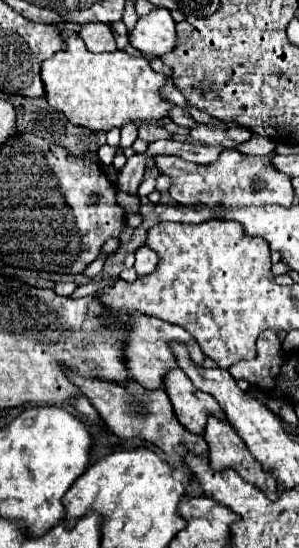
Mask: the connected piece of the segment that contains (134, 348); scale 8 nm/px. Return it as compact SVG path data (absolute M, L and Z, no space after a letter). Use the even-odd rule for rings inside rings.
M136 314L132 318L128 318L128 326L130 326L130 334L128 334L128 342L126 342L126 366L128 366L128 372L130 376L142 384L144 388L148 390L158 390L164 386L164 376L172 370L172 368L178 368L176 364L176 358L170 350L170 342L182 342L186 344L188 348L188 354L192 358L194 364L202 366L204 364L204 352L200 350L198 342L180 326L174 326L174 324L168 324L164 320L158 320L158 318L146 318L142 314Z

